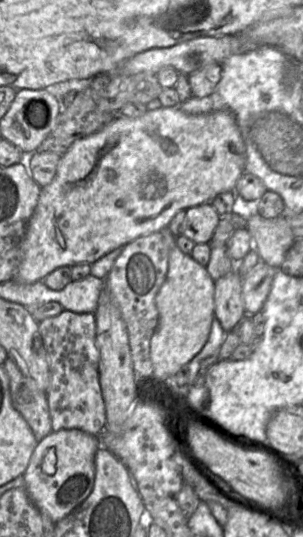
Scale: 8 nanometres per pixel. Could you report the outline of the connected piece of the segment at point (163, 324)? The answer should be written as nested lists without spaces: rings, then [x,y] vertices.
[[[167,227],[159,232],[169,248],[169,259],[165,282],[155,298],[159,314],[158,325],[150,340],[150,359],[153,365],[152,381],[157,386],[165,386],[165,380],[186,366],[207,342],[214,318],[215,287],[206,267],[180,251],[176,238]]]

